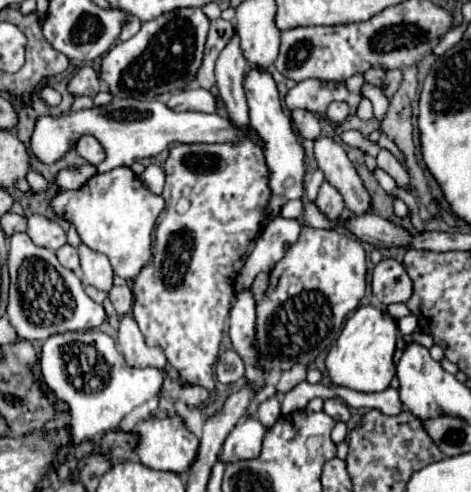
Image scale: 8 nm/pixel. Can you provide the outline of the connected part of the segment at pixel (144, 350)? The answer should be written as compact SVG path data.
M125 315L119 325L117 345L131 367L157 367L165 369L167 359L159 347L147 347L145 339L131 315Z

